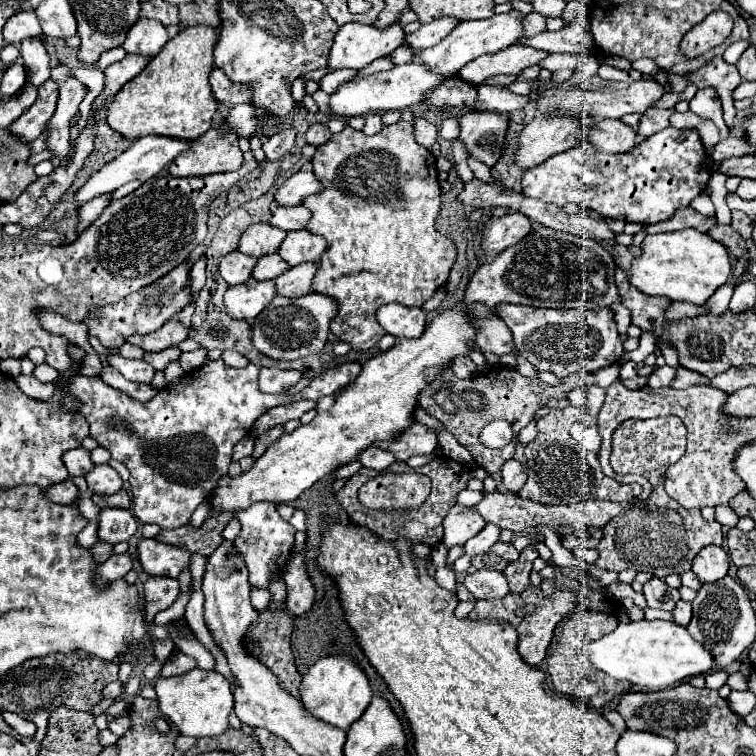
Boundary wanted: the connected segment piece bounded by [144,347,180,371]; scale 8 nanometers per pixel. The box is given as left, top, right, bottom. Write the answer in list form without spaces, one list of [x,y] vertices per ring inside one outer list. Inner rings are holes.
[[[170,347],[170,349],[164,349],[164,351],[158,351],[158,353],[146,353],[144,355],[144,361],[146,363],[150,363],[156,371],[164,371],[164,367],[170,363],[170,361],[174,361],[174,359],[178,359],[180,357],[180,351],[176,349],[176,347]]]

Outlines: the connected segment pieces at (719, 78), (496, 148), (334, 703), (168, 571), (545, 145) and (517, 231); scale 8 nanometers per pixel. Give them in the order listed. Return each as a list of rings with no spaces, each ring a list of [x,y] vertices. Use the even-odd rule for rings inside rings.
[[[714,59],[712,63],[708,63],[706,67],[700,67],[698,71],[692,71],[688,75],[688,79],[698,87],[714,87],[720,101],[722,101],[722,109],[724,109],[724,121],[728,127],[734,127],[734,119],[736,119],[736,109],[734,109],[734,99],[732,99],[732,91],[740,85],[740,75],[736,71],[734,65],[728,65],[724,59]]]
[[[470,111],[456,119],[460,123],[460,141],[466,145],[468,153],[488,167],[494,167],[504,149],[508,117],[504,113]]]
[[[336,653],[336,655],[328,655],[326,659],[316,661],[310,667],[310,671],[304,675],[300,683],[300,697],[302,697],[302,705],[306,707],[306,711],[310,711],[314,717],[346,731],[368,707],[372,689],[358,661],[352,655]]]
[[[142,539],[138,545],[138,555],[142,569],[148,575],[164,575],[178,579],[184,569],[190,569],[192,553],[184,547],[164,545],[154,539]]]
[[[534,117],[522,131],[518,149],[514,153],[514,165],[522,171],[544,163],[544,159],[568,151],[584,139],[592,119],[570,117]]]
[[[506,213],[502,217],[490,217],[490,221],[482,229],[482,247],[490,253],[500,253],[512,245],[516,245],[520,239],[524,239],[530,233],[530,219],[522,213]]]

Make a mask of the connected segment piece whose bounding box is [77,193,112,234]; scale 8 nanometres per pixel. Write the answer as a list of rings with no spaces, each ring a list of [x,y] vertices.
[[[110,193],[110,195],[100,195],[85,203],[83,207],[80,208],[78,214],[80,223],[78,223],[77,227],[79,234],[90,226],[90,221],[94,221],[94,219],[96,219],[96,215],[100,215],[100,213],[102,213],[102,209],[110,203],[110,197],[112,197],[112,193]]]

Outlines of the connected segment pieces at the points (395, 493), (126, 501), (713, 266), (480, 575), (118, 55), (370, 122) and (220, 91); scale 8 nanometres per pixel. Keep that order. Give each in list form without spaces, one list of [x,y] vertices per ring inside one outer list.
[[[418,473],[378,475],[364,483],[358,501],[368,511],[412,511],[430,495],[430,479]]]
[[[120,489],[114,495],[94,495],[94,503],[98,503],[98,507],[122,507],[122,509],[130,509],[130,497],[128,497],[126,489]]]
[[[696,229],[648,235],[642,243],[642,251],[642,257],[632,261],[630,283],[646,295],[664,295],[672,301],[704,305],[732,275],[730,257],[724,245]]]
[[[482,569],[472,575],[466,575],[464,587],[476,599],[496,599],[496,597],[504,597],[508,593],[506,577],[492,569]]]
[[[116,47],[116,49],[110,49],[106,53],[102,53],[102,57],[98,59],[98,67],[100,71],[104,71],[110,63],[116,63],[116,61],[122,61],[126,57],[126,51],[122,47]]]
[[[370,113],[365,118],[362,132],[365,135],[376,135],[382,129],[382,113]]]
[[[214,69],[210,73],[210,87],[218,103],[226,107],[234,107],[238,103],[252,103],[250,99],[250,89],[238,83],[232,83],[222,69]]]

